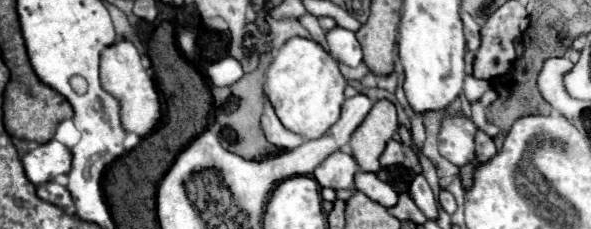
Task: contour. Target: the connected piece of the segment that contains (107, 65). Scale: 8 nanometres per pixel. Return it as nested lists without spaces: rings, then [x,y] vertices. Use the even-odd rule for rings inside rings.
[[[117,40],[115,46],[103,50],[101,78],[103,78],[103,88],[115,94],[115,98],[123,102],[123,128],[139,136],[147,136],[161,118],[161,104],[153,77],[141,64],[141,56],[137,48],[127,40]]]

